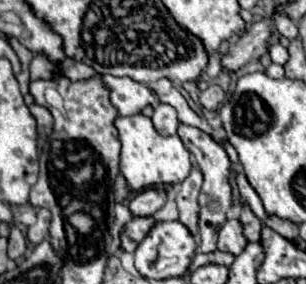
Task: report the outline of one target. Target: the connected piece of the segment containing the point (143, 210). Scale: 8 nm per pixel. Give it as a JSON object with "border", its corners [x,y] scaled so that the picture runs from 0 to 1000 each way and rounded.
{"border":[[[480,662],[422,711],[422,739],[441,761],[500,761],[513,739],[533,732],[539,704],[546,704],[546,676],[533,662]]]}

